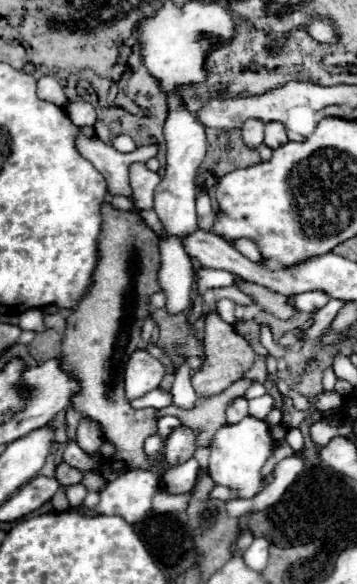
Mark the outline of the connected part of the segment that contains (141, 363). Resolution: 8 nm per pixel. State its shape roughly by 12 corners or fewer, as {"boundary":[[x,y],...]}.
{"boundary":[[138,348],[124,370],[128,400],[160,386],[166,370]]}

